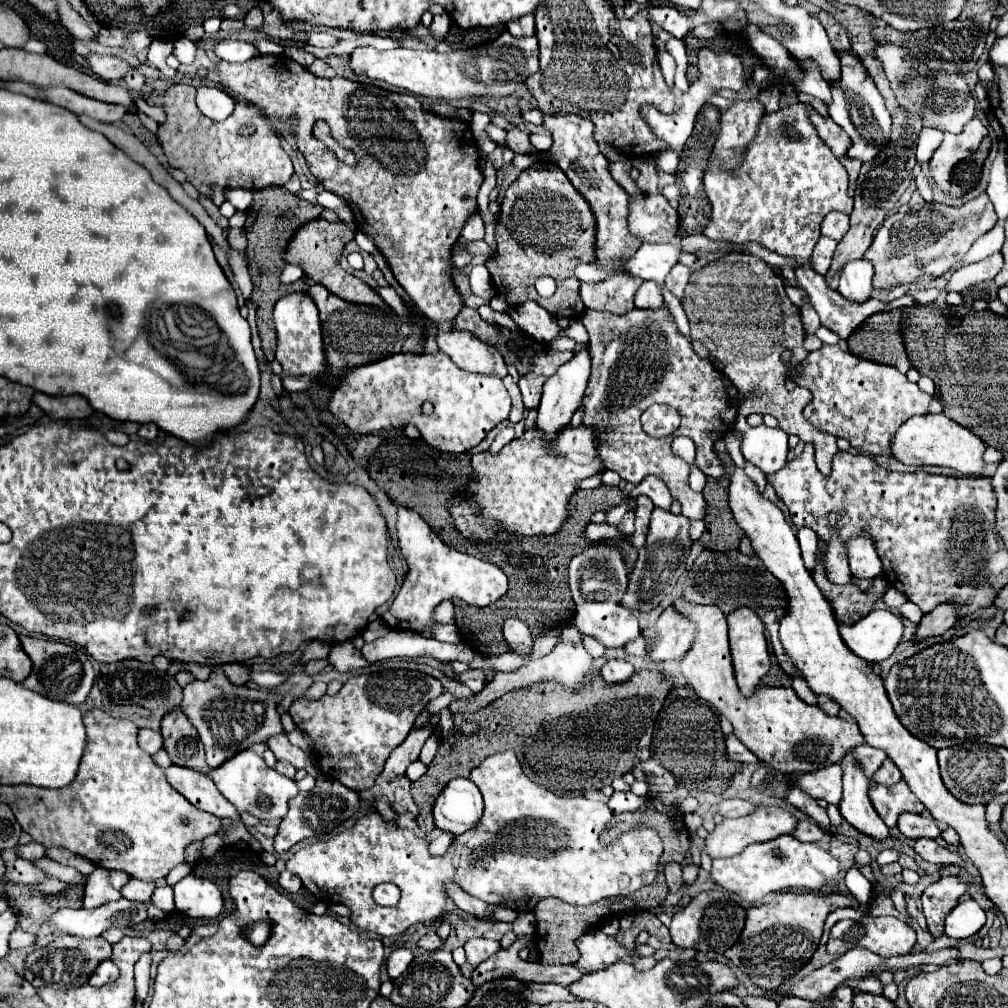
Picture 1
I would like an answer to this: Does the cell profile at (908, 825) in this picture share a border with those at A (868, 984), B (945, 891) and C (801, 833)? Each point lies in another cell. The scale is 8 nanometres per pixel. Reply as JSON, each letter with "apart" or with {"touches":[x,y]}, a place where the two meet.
{"A":"apart","B":"apart","C":"apart"}

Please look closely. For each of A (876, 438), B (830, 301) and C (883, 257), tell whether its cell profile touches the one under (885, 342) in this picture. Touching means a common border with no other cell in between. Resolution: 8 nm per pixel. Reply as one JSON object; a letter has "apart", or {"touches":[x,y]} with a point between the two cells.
{"A":{"touches":[877,362]},"B":{"touches":[872,315]},"C":"apart"}

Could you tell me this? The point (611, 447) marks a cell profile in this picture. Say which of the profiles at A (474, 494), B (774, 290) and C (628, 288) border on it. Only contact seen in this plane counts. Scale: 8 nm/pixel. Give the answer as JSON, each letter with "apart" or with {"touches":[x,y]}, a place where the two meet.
{"A":{"touches":[595,444]},"B":{"touches":[736,389]},"C":{"touches":[609,311]}}

